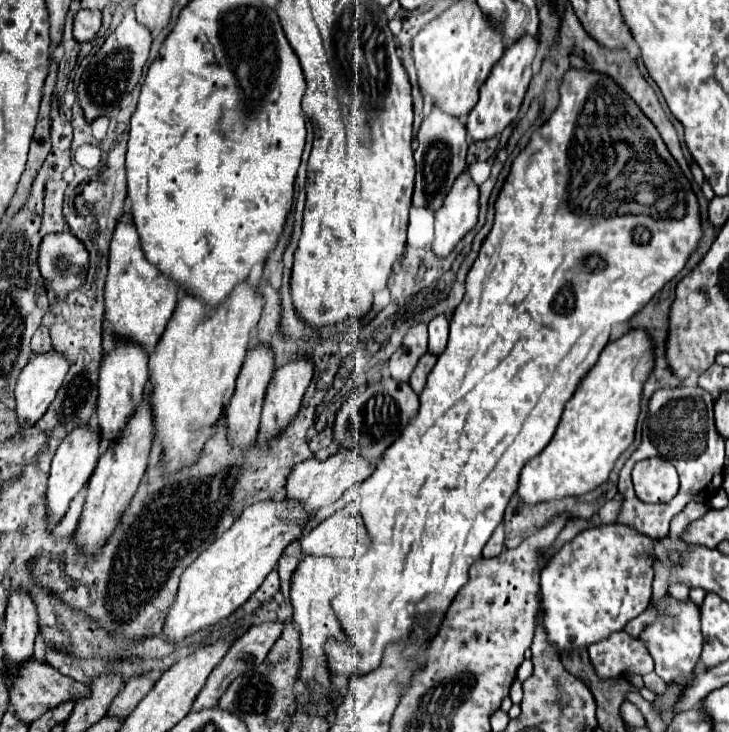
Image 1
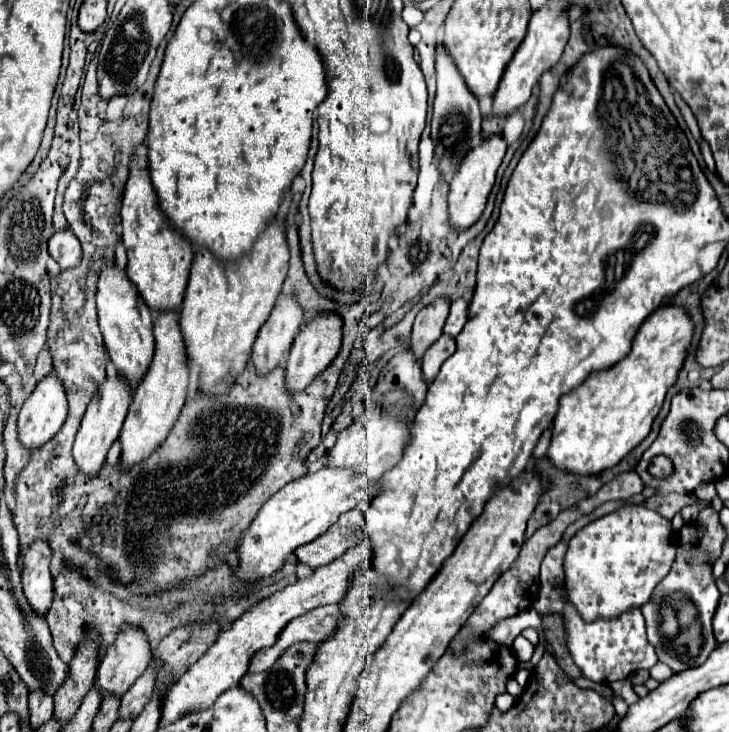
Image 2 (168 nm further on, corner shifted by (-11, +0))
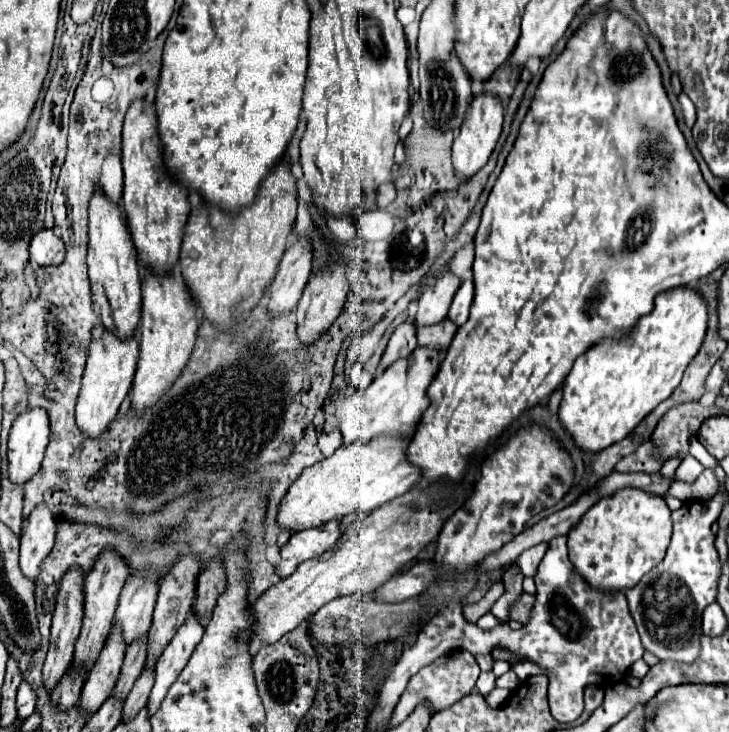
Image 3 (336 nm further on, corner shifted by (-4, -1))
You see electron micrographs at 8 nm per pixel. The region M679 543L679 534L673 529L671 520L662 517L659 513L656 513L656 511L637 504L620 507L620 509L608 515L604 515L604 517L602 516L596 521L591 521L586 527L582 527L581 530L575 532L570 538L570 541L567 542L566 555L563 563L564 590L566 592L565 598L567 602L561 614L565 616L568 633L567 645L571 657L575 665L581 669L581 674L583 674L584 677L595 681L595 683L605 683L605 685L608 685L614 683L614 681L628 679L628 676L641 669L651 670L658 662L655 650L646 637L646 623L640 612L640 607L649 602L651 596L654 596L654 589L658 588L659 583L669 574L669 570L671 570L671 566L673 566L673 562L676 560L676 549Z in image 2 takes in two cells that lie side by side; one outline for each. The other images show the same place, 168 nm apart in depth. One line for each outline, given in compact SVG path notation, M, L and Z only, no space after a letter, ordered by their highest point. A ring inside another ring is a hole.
M637 504L620 507L596 521L591 521L575 532L567 542L563 563L565 598L576 609L583 622L587 623L615 620L624 613L640 609L654 596L654 589L669 574L676 560L679 543L679 534L673 529L671 520Z
M567 601L561 614L565 616L571 657L581 669L581 674L595 683L608 685L628 679L628 676L641 669L651 670L658 662L655 650L646 637L646 623L640 609L624 613L615 620L587 623Z

